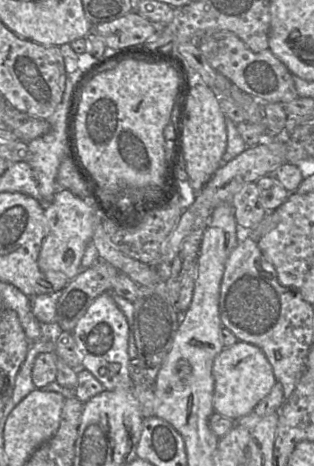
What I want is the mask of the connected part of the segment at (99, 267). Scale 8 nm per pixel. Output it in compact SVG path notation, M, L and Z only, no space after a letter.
M98 259L91 267L81 270L61 292L31 297L32 313L40 324L56 323L63 331L71 332L78 321L84 316L89 306L101 294L110 292L113 279L119 273L109 263Z

